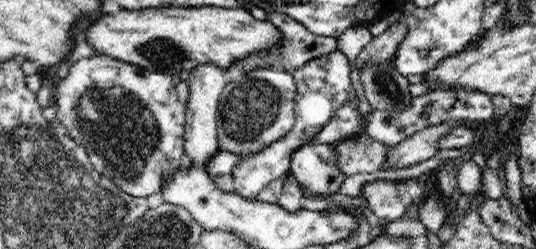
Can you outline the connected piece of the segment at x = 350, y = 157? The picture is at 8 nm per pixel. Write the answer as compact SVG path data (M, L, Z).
M359 133L333 144L339 170L346 176L356 173L374 173L385 158L386 144L368 134Z

